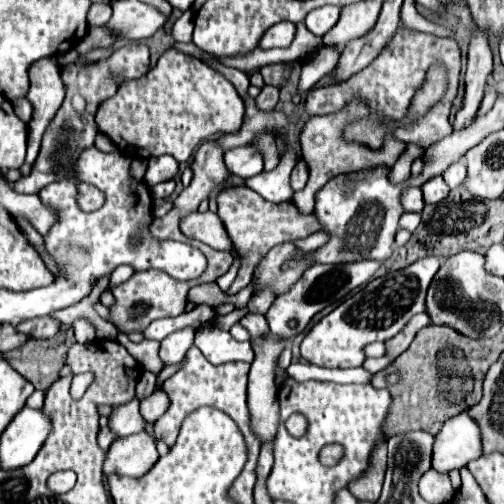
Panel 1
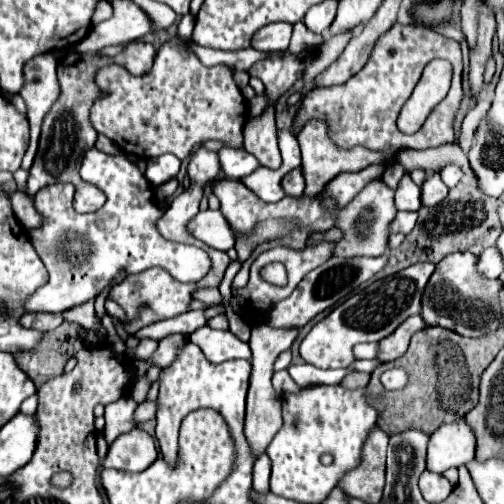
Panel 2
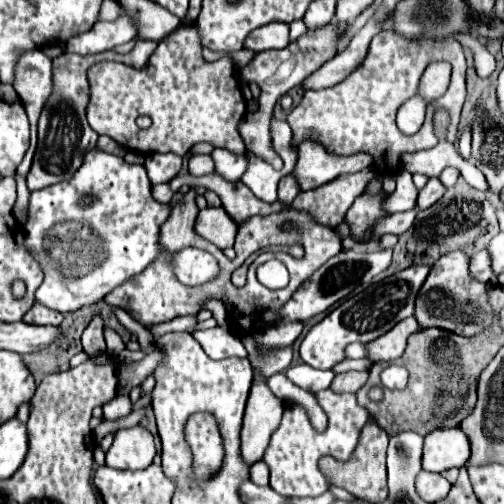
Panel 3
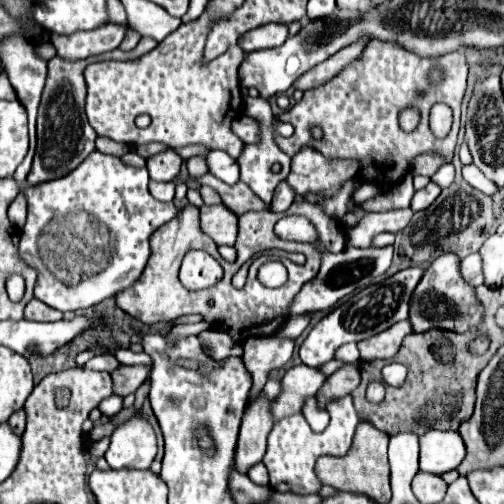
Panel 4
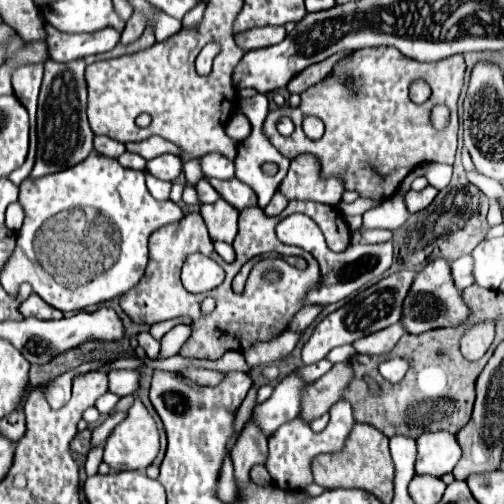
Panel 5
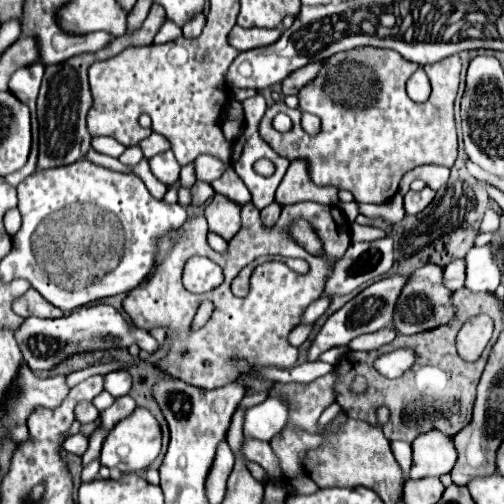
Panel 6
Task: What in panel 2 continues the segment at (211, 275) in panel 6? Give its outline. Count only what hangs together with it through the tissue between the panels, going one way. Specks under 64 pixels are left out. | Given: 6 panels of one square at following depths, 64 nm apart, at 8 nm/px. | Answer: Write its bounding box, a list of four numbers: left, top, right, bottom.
[24,148,210,314]

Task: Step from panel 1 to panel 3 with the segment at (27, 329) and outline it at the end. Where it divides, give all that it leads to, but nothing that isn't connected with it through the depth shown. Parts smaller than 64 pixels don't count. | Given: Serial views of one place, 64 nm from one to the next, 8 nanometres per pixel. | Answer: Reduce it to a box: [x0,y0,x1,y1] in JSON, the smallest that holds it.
[22,304,64,326]

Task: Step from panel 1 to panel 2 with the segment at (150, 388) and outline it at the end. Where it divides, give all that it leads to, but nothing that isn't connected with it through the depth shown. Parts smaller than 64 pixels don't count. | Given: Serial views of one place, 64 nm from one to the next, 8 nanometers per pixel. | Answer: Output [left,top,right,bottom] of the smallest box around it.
[130,374,150,402]

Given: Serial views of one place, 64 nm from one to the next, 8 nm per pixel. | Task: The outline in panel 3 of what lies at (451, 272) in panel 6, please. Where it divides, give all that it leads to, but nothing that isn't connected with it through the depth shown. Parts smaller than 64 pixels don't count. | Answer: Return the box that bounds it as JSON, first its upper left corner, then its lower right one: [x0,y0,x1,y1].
[470,250,492,282]

